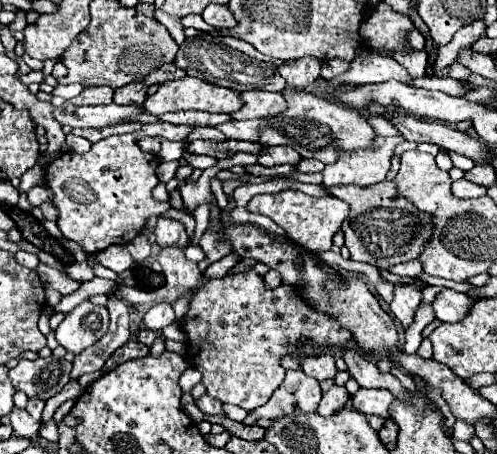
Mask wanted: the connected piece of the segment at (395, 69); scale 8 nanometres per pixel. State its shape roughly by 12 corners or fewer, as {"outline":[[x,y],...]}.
{"outline":[[361,50],[345,74],[327,81],[379,84],[413,78],[393,58]]}

